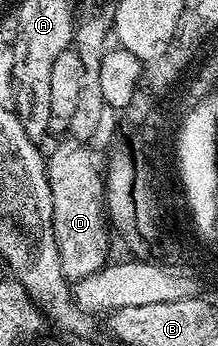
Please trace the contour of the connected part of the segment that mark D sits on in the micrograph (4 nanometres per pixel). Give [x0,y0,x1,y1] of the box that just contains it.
[47,138,110,281]

